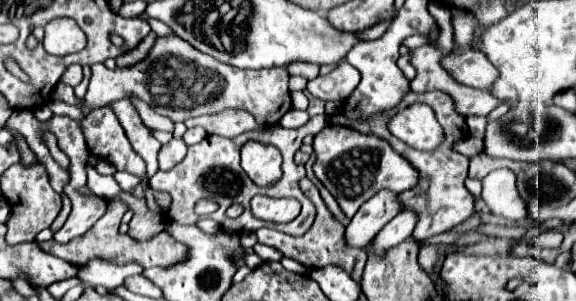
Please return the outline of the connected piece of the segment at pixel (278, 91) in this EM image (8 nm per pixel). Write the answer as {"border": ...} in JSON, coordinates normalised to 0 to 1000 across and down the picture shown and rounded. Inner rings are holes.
{"border":[[[290,116],[290,123],[276,123],[266,150],[266,163],[255,176],[255,189],[241,209],[234,209],[231,223],[203,223],[203,229],[186,229],[182,216],[158,216],[158,276],[148,316],[148,375],[155,375],[165,355],[182,355],[193,336],[203,329],[227,329],[238,322],[245,336],[252,336],[269,375],[293,389],[297,402],[321,402],[328,389],[342,389],[342,382],[366,382],[366,375],[384,375],[391,362],[422,362],[432,369],[443,402],[450,415],[474,415],[484,409],[484,395],[505,362],[505,316],[502,316],[502,243],[498,223],[474,223],[474,229],[411,229],[411,223],[398,223],[363,183],[352,183],[349,169],[335,163],[335,150],[328,150],[325,136],[311,130],[307,116]]]}

